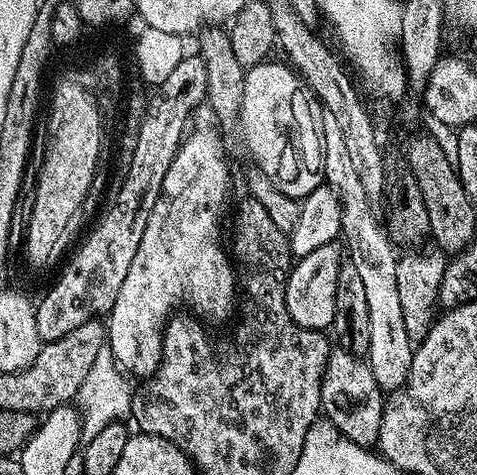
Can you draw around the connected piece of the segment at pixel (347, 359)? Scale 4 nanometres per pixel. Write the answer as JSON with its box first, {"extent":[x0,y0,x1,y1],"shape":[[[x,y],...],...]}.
{"extent":[320,350,384,448],"shape":[[[341,350],[331,351],[326,363],[326,373],[322,376],[320,398],[325,419],[335,424],[341,435],[347,436],[353,444],[359,444],[361,448],[377,445],[384,393],[373,378],[372,370],[365,359]]]}

